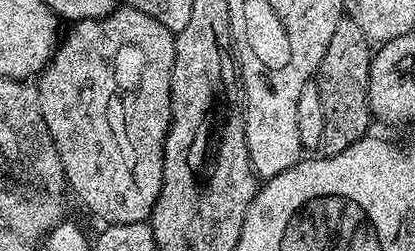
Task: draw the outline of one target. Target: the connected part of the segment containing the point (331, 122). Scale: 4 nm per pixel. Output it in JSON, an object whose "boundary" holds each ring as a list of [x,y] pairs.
{"boundary":[[[341,18],[338,26],[334,26],[330,46],[326,46],[326,54],[322,54],[322,62],[314,77],[316,89],[322,98],[322,115],[326,118],[320,148],[327,155],[342,154],[342,150],[369,135],[368,75],[373,51],[373,45],[368,36],[362,34],[362,26],[358,26],[358,22]]]}

